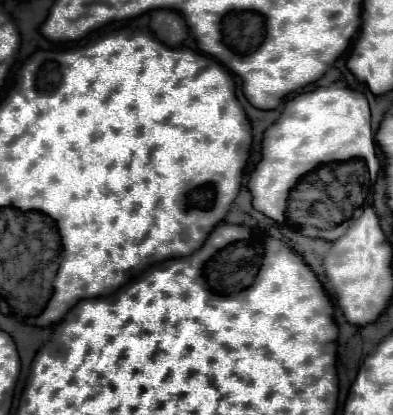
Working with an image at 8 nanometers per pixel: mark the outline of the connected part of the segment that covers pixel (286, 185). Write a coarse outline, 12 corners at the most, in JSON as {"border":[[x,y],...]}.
{"border":[[336,82],[288,100],[248,180],[284,224],[320,164],[376,156],[366,94]]}

